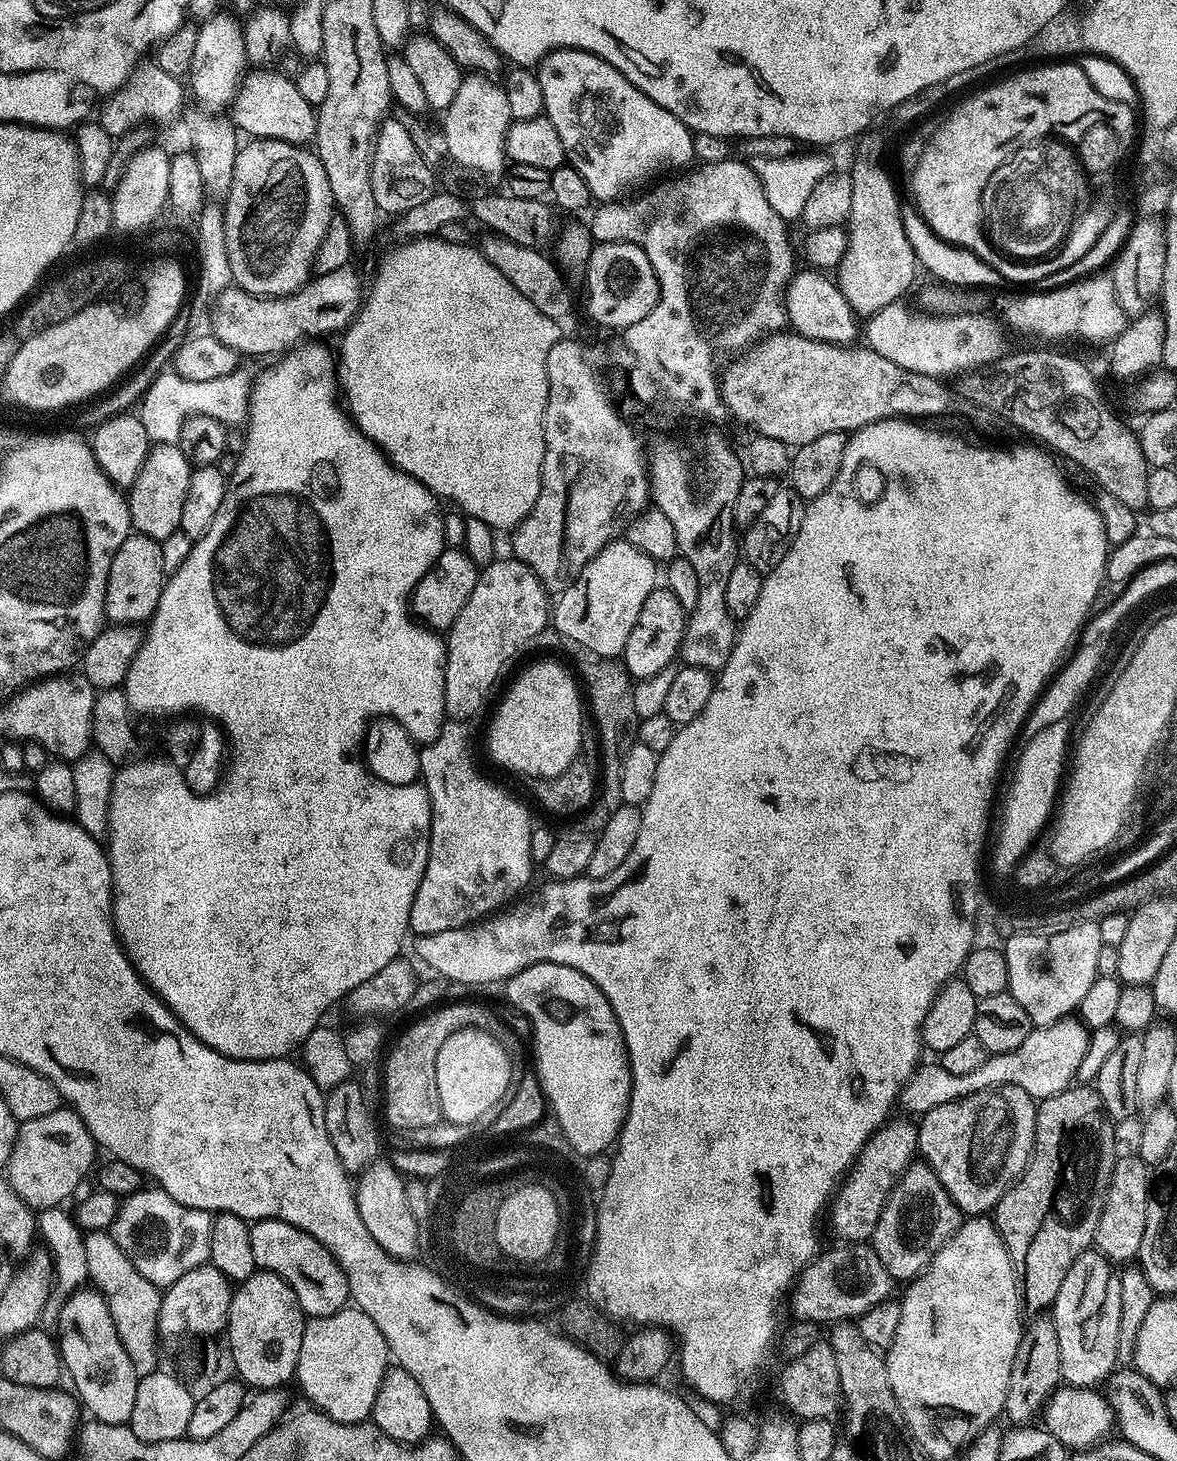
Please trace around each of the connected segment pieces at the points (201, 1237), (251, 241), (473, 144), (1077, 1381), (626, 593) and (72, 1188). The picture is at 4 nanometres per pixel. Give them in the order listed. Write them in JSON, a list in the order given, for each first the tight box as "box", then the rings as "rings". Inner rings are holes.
[{"box":[110,1186,213,1286],"rings":[[[148,1186],[144,1191],[134,1193],[128,1208],[119,1206],[124,1212],[116,1210],[110,1229],[112,1238],[119,1247],[124,1244],[123,1251],[128,1248],[126,1258],[150,1283],[157,1286],[173,1284],[182,1278],[182,1274],[194,1270],[194,1266],[209,1263],[213,1213],[182,1206],[182,1202],[174,1202],[174,1198],[158,1186]]]},{"box":[223,138,334,296],"rings":[[[252,138],[247,141],[248,145],[241,147],[236,153],[234,162],[234,174],[230,182],[230,190],[223,201],[224,225],[226,226],[226,254],[230,258],[230,270],[233,281],[239,287],[244,288],[254,296],[286,296],[291,292],[298,291],[310,279],[312,272],[312,259],[316,256],[318,246],[322,238],[326,238],[328,227],[332,225],[334,205],[332,202],[332,191],[330,190],[330,178],[326,178],[326,170],[322,166],[319,156],[311,147],[282,142],[281,140],[261,140]]]},{"box":[442,72,513,176],"rings":[[[468,72],[461,79],[454,102],[443,109],[442,116],[442,131],[450,160],[484,176],[496,176],[501,171],[500,176],[505,171],[508,127],[512,125],[513,118],[503,83],[482,72]]]},{"box":[1050,1250,1122,1388],"rings":[[[1098,1250],[1082,1253],[1074,1266],[1066,1270],[1066,1278],[1058,1290],[1058,1298],[1052,1303],[1050,1315],[1058,1330],[1058,1354],[1063,1383],[1074,1388],[1103,1385],[1118,1364],[1118,1321],[1122,1315],[1120,1277],[1114,1271],[1113,1261],[1106,1259]]]},{"box":[550,538,658,657],"rings":[[[613,538],[608,545],[578,574],[578,578],[565,592],[559,593],[557,602],[550,612],[550,620],[566,638],[574,638],[586,650],[599,656],[619,657],[626,646],[626,638],[630,638],[630,630],[634,630],[634,622],[638,622],[638,614],[642,611],[642,602],[650,598],[650,594],[658,586],[658,564],[638,546],[634,546],[623,538]]]},{"box":[6,1106,98,1210],"rings":[[[62,1106],[42,1118],[30,1118],[16,1129],[14,1150],[10,1150],[10,1162],[6,1169],[9,1186],[33,1210],[59,1208],[76,1196],[78,1182],[82,1182],[96,1160],[98,1145],[82,1118],[71,1108]]]}]

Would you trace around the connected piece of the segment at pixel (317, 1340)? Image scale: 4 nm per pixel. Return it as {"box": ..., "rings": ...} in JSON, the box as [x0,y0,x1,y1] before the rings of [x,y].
{"box":[294,1306,390,1424],"rings":[[[346,1306],[329,1316],[314,1316],[305,1323],[302,1334],[302,1350],[298,1350],[298,1366],[294,1377],[300,1383],[304,1396],[313,1409],[324,1412],[340,1424],[359,1424],[372,1415],[374,1398],[378,1398],[378,1386],[390,1367],[390,1353],[382,1330],[374,1326],[374,1318],[355,1306]]]}

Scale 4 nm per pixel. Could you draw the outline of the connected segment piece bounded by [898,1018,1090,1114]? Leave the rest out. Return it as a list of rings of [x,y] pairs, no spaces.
[[[1065,1018],[1053,1024],[1033,1027],[1022,1046],[1009,1052],[989,1054],[982,1066],[967,1074],[950,1074],[950,1070],[946,1070],[939,1062],[921,1063],[898,1090],[899,1107],[901,1105],[908,1112],[923,1114],[945,1102],[954,1102],[958,1098],[1002,1086],[1018,1086],[1026,1090],[1026,1094],[1030,1094],[1033,1100],[1045,1100],[1047,1096],[1058,1094],[1076,1080],[1076,1071],[1078,1066],[1082,1066],[1082,1058],[1086,1055],[1089,1035],[1083,1020]]]

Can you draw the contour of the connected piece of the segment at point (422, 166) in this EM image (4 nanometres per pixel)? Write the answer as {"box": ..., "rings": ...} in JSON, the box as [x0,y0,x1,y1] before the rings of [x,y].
{"box":[372,118,438,214],"rings":[[[385,118],[376,130],[376,139],[372,145],[372,189],[374,202],[381,213],[398,212],[405,214],[430,198],[438,185],[432,177],[433,165],[427,164],[418,154],[418,146],[410,139],[410,130],[405,130],[398,122]]]}

